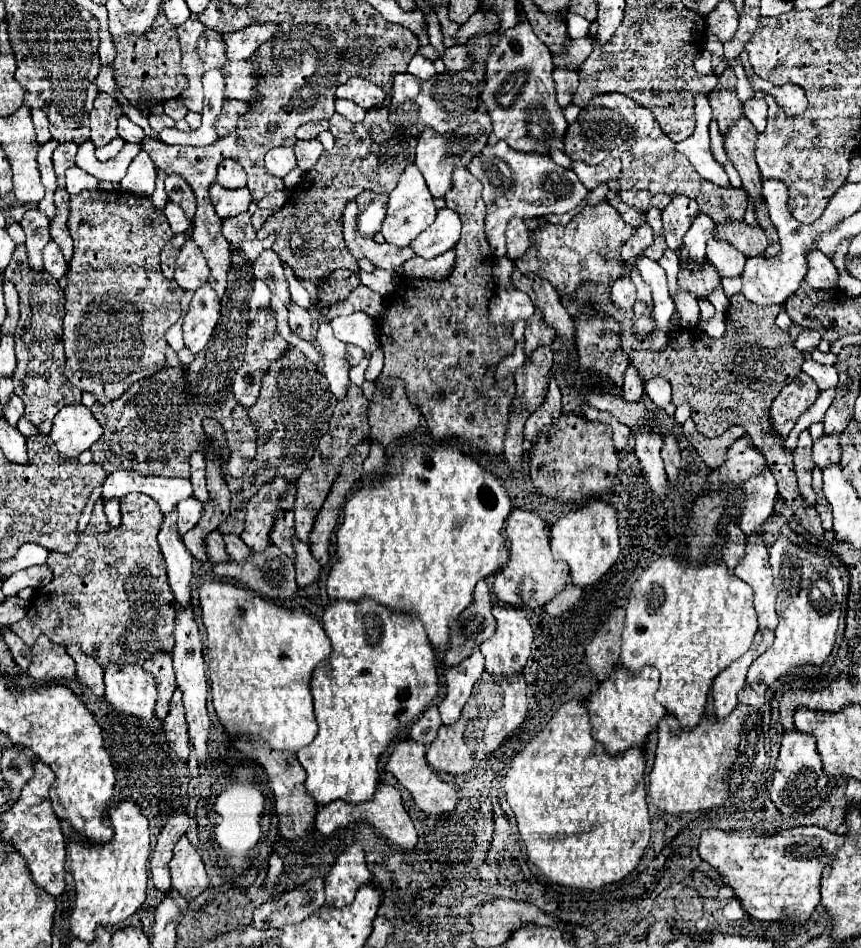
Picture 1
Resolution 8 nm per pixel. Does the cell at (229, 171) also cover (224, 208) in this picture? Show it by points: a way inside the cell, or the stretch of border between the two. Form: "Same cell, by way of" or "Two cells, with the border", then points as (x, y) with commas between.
Two cells, with the border (215, 182), (218, 185), (225, 187), (226, 189), (239, 189), (242, 187), (247, 187)

